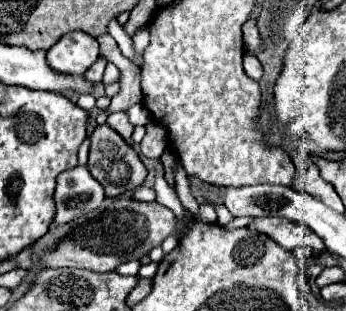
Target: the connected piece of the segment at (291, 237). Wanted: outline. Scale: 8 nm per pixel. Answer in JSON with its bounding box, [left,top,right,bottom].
[250,218,324,252]

